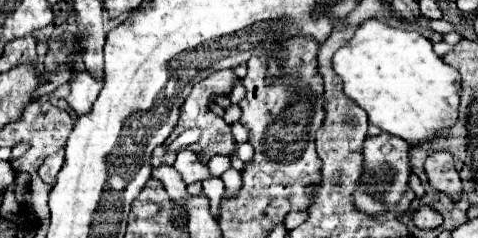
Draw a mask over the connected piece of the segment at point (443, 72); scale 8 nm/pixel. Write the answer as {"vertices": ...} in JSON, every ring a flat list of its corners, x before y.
{"vertices":[[368,19,358,27,350,43,334,53,334,71,344,81,344,93,368,113,372,125,380,127,384,133,404,139,412,147,430,143,438,131,454,125,458,119,460,73,446,65,442,57,434,53,430,39,418,31,406,31,378,19]]}

